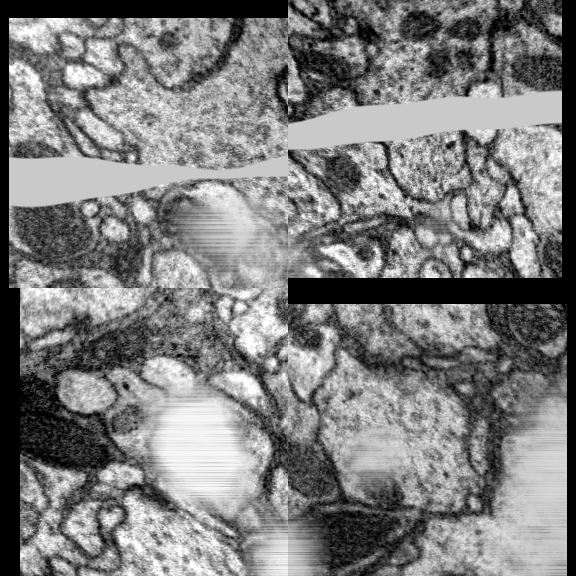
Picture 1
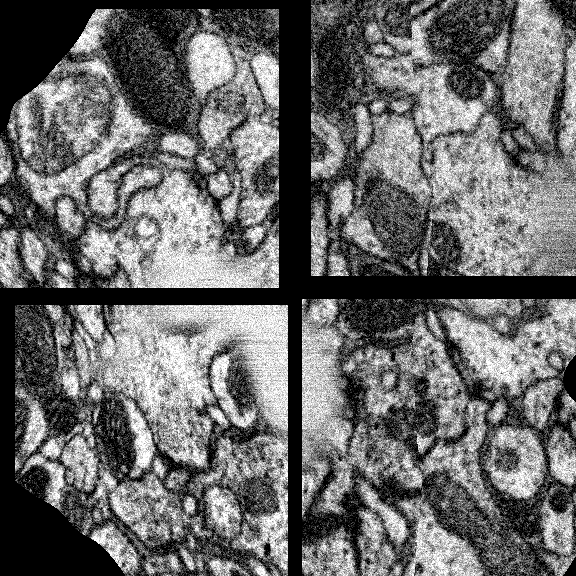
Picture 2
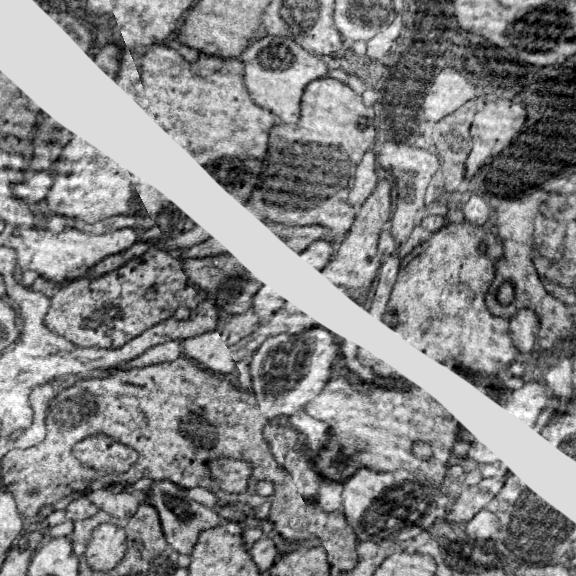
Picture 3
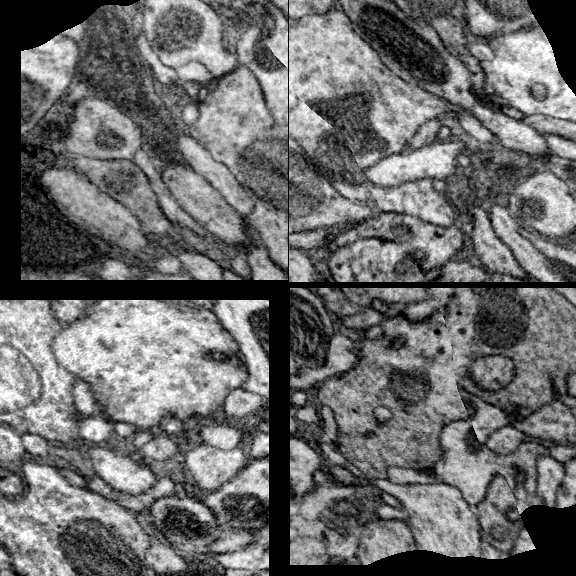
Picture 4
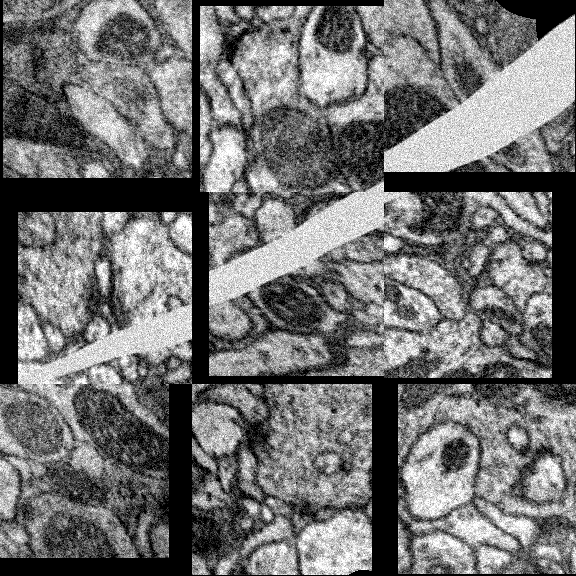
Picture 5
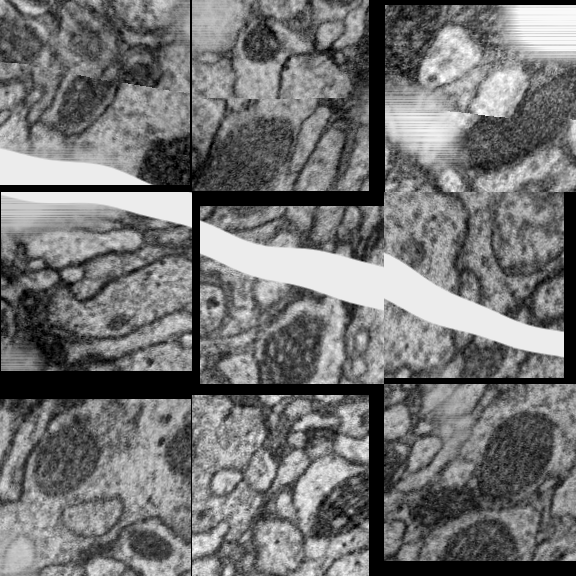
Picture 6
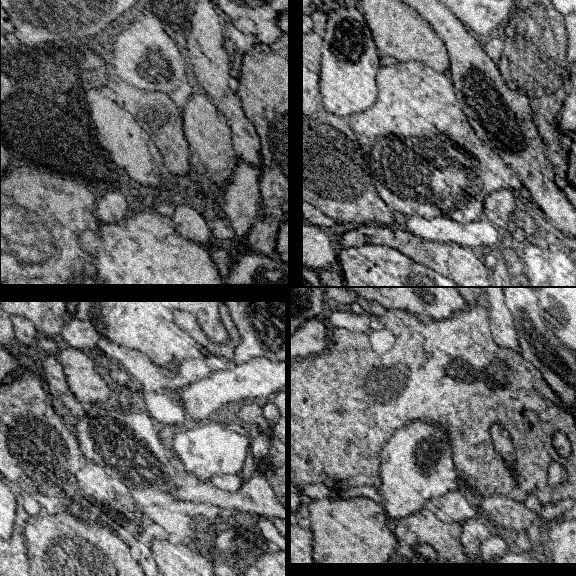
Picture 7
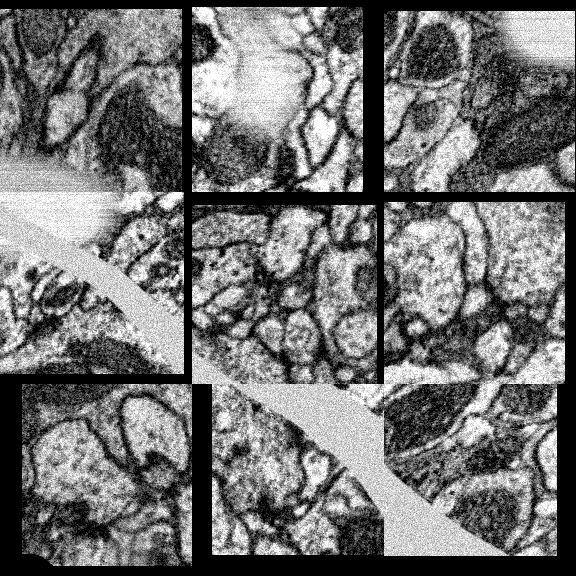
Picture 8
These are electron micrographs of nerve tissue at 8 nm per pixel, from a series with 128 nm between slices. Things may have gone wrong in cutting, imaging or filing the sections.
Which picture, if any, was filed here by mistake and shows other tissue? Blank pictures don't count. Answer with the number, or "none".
none

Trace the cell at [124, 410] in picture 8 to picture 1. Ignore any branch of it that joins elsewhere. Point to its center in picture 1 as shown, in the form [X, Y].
[364, 257]

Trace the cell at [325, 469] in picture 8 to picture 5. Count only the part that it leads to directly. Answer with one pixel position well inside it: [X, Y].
[251, 506]

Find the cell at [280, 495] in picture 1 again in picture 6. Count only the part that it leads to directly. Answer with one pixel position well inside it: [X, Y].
[314, 125]

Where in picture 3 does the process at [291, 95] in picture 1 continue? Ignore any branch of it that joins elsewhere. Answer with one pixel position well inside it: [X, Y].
[290, 367]

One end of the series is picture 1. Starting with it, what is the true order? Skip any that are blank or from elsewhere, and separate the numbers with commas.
1, 2, 3, 6, 4, 7, 5, 8

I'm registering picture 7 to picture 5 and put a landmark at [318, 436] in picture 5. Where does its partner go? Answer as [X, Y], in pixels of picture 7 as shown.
[332, 414]

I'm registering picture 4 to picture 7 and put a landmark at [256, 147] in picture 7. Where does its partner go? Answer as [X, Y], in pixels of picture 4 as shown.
[237, 181]

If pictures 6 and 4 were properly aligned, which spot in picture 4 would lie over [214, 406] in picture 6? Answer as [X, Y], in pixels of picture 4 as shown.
[359, 383]

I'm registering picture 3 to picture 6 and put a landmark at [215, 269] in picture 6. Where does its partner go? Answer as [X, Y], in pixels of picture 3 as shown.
[219, 269]

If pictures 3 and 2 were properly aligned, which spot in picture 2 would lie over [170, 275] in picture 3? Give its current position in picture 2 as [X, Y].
[388, 356]

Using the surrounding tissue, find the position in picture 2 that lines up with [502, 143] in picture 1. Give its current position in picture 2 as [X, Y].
[408, 571]

